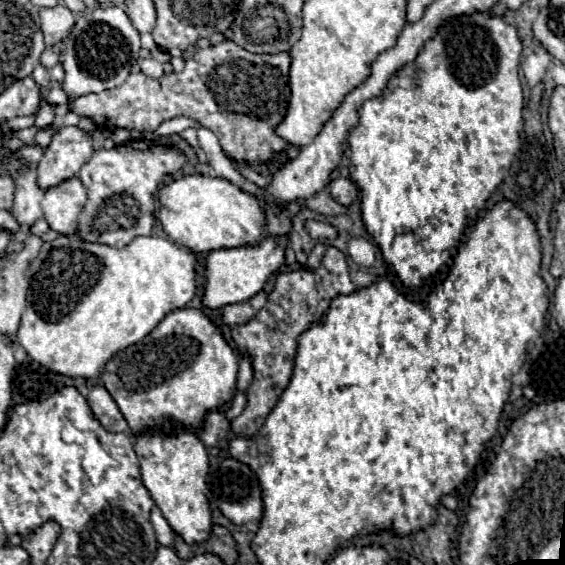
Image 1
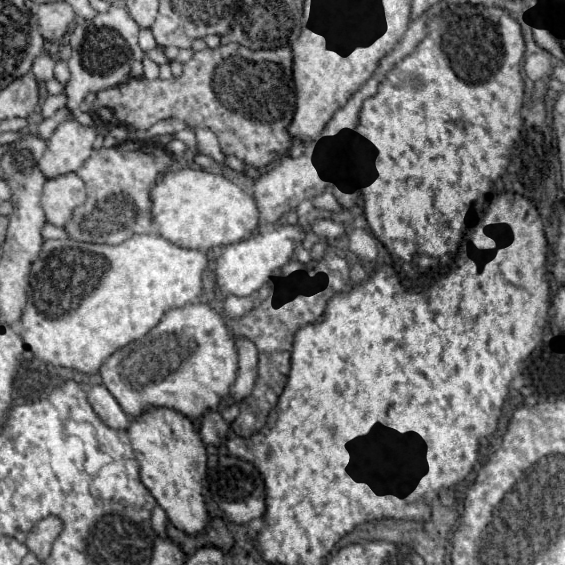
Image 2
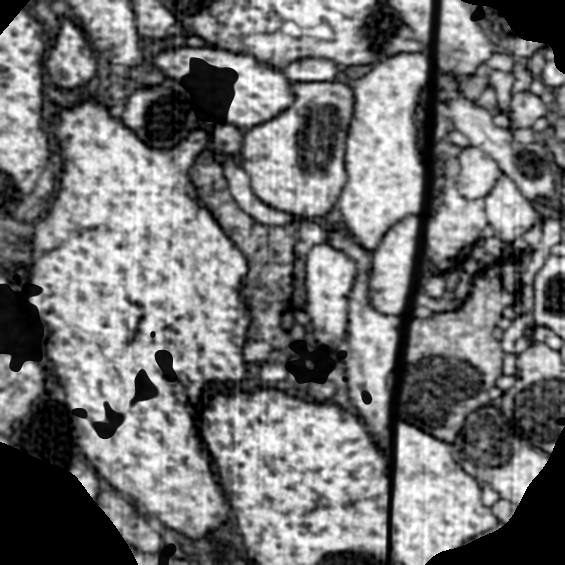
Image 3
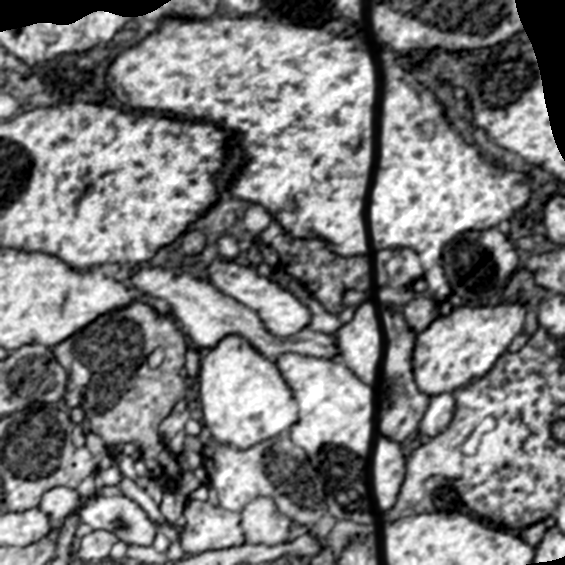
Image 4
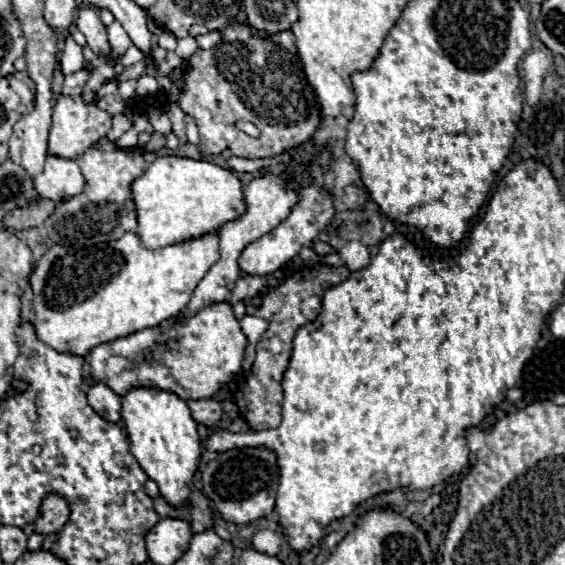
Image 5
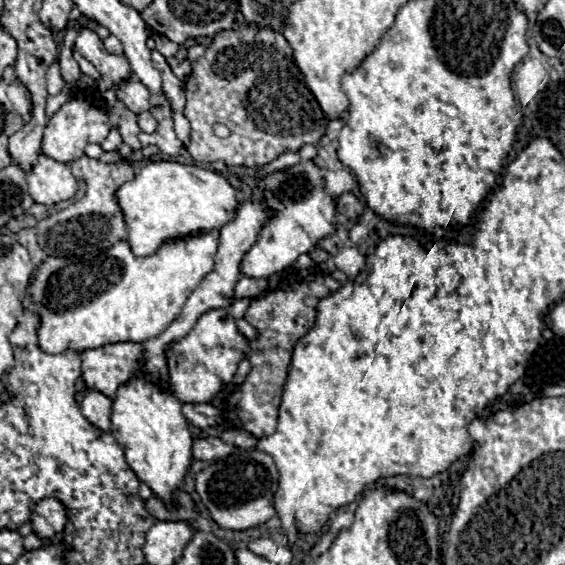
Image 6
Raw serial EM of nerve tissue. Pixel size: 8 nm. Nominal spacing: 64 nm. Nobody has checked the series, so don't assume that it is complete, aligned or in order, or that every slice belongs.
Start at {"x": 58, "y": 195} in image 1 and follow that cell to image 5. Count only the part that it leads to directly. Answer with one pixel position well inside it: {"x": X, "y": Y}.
{"x": 62, "y": 179}

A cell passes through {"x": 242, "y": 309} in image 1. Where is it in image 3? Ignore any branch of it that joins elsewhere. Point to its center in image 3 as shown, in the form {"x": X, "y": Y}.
{"x": 310, "y": 234}

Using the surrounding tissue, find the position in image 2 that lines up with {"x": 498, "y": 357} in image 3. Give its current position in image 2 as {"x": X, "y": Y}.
{"x": 192, "y": 60}

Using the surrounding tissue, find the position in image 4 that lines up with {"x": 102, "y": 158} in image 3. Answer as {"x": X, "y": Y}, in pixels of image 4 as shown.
{"x": 476, "y": 192}

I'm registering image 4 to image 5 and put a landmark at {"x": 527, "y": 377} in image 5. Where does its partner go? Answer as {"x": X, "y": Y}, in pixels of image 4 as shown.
{"x": 316, "y": 20}

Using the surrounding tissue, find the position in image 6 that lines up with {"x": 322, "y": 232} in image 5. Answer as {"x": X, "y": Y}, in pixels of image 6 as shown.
{"x": 317, "y": 241}

